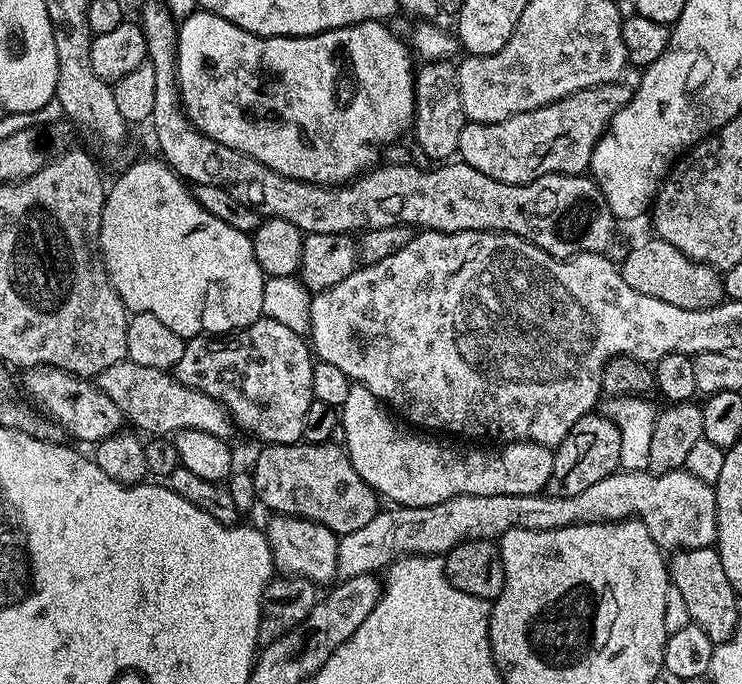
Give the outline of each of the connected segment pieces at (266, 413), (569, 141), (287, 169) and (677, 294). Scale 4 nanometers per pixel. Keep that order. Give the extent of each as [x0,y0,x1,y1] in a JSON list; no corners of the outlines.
[[174,318,314,444],[459,83,629,184],[176,10,416,184],[619,238,725,310]]

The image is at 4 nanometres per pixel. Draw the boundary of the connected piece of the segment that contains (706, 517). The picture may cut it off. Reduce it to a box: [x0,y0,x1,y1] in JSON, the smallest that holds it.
[336,470,718,580]

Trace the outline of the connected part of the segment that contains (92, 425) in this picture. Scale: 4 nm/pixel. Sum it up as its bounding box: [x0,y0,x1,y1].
[22,364,126,446]

